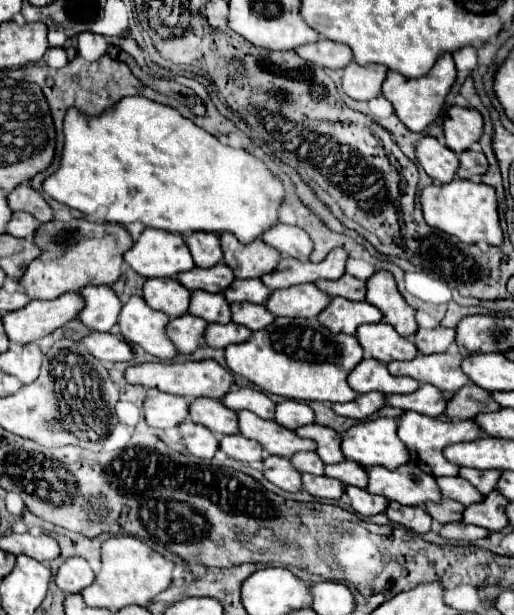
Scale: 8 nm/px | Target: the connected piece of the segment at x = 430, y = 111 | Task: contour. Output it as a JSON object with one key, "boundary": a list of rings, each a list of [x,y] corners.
{"boundary":[[[445,53],[443,57],[437,59],[431,73],[427,73],[425,77],[419,77],[419,79],[405,79],[403,75],[389,71],[387,81],[383,83],[383,95],[391,101],[391,105],[395,107],[395,115],[401,119],[401,123],[407,129],[425,131],[425,127],[435,123],[435,119],[443,113],[445,99],[447,99],[455,79],[457,79],[457,69],[455,69],[453,57],[451,57],[451,53]]]}

